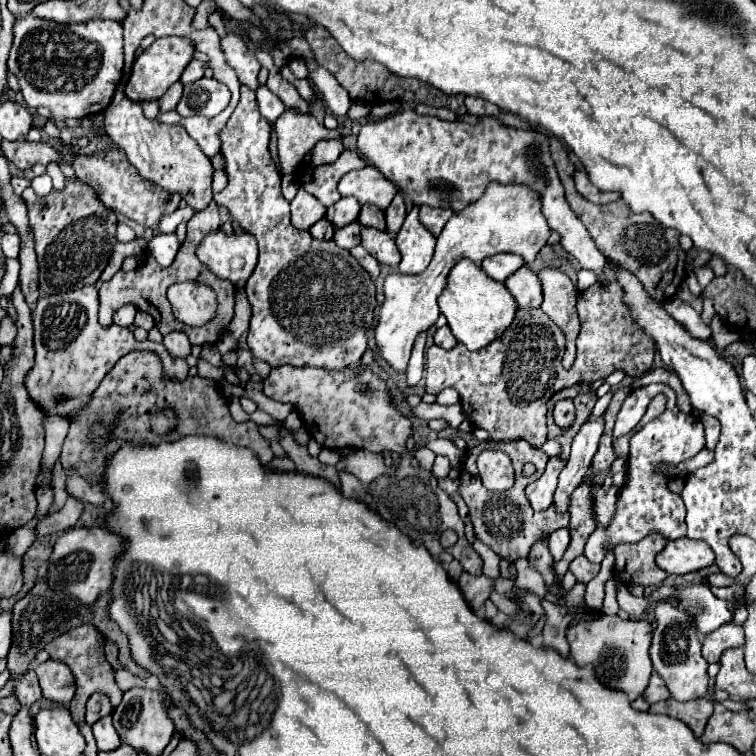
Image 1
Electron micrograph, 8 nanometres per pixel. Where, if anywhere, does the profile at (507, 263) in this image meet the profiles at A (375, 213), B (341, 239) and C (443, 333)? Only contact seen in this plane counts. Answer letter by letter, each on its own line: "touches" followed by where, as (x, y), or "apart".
A: apart
B: apart
C: apart

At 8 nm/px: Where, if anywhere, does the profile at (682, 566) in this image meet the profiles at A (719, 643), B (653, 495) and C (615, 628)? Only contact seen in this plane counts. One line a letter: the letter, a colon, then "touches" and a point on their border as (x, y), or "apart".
A: apart
B: touches (677, 538)
C: apart

